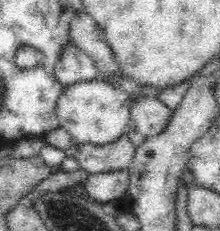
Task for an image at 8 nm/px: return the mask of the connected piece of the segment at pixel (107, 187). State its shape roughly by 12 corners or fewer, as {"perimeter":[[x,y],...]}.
{"perimeter":[[126,170],[89,174],[88,198],[101,205],[121,201]]}

